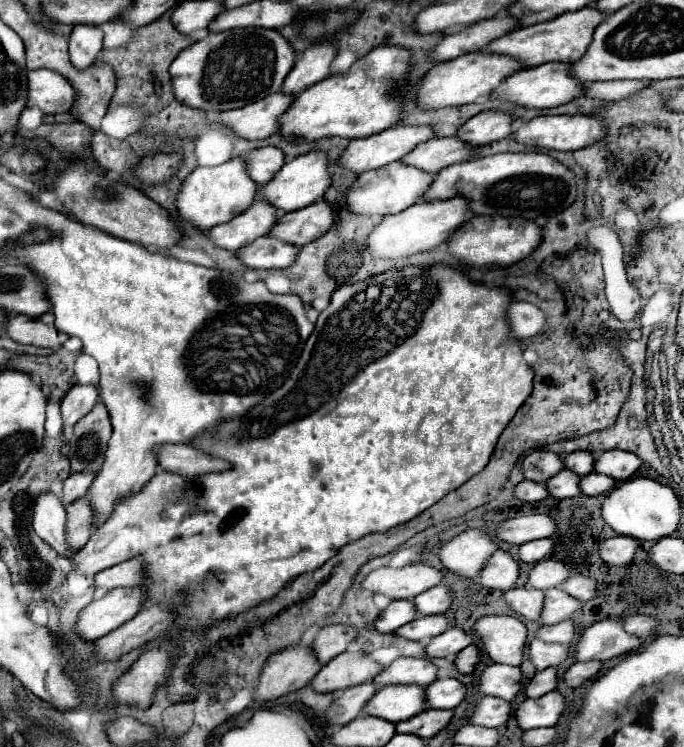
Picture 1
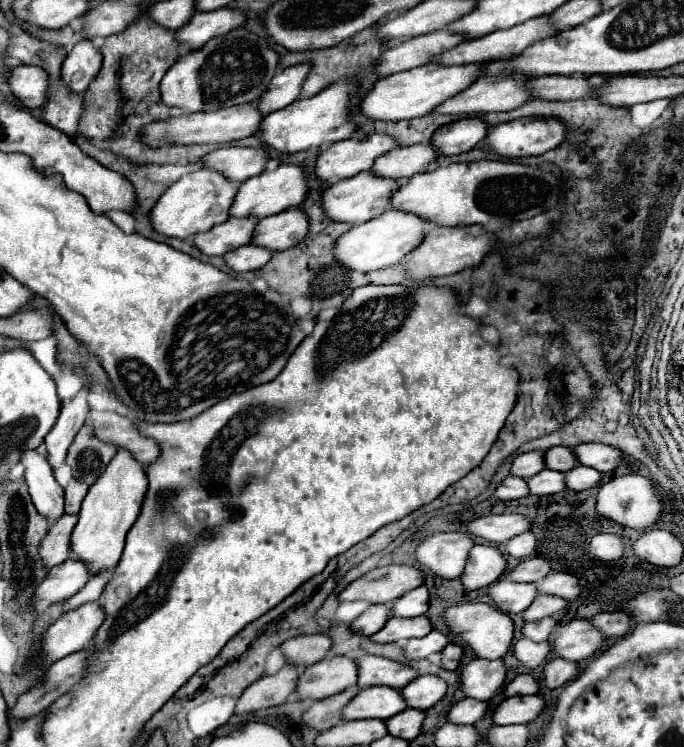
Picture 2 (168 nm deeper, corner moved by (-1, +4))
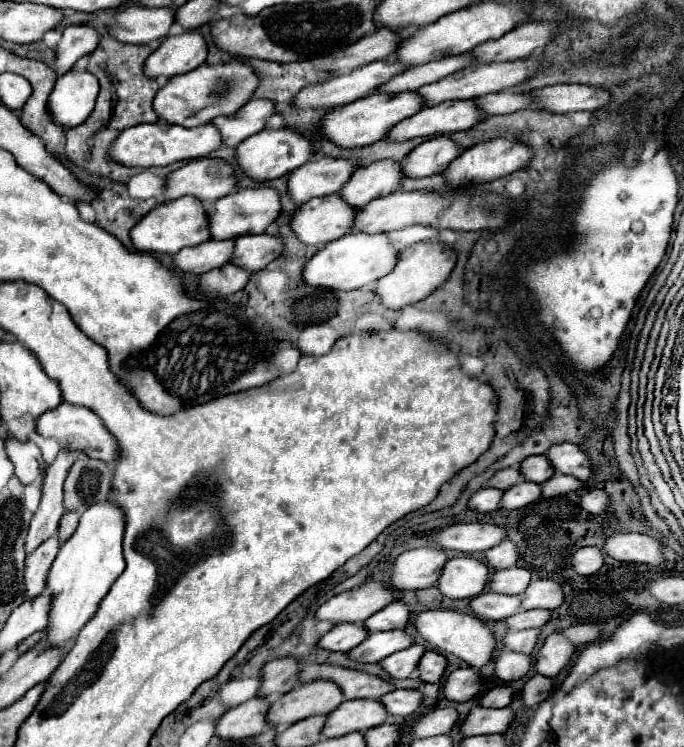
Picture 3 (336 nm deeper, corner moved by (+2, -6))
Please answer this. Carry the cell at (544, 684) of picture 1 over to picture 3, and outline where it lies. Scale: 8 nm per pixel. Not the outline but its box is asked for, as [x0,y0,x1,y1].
[480,685,514,707]

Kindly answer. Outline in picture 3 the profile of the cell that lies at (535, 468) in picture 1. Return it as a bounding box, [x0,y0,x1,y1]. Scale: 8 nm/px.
[490,467,524,491]

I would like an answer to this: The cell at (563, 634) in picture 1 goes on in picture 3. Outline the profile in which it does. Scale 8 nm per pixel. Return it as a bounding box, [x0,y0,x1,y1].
[504,629,540,655]

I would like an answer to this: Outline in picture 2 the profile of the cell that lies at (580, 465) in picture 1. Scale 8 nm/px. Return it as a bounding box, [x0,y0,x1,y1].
[543,447,575,471]

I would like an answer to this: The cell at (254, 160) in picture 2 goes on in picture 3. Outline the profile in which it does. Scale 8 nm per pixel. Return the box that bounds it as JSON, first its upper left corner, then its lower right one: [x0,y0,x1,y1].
[164,159,236,201]

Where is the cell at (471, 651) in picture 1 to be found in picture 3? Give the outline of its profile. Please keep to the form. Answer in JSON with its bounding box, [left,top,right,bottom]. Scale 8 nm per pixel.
[418,651,448,683]

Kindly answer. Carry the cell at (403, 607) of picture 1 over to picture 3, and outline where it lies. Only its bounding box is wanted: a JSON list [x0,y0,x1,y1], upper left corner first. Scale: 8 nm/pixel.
[318,623,368,653]

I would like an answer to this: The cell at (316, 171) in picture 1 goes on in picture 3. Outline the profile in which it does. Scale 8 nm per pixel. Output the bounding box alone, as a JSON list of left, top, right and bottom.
[208,187,280,239]

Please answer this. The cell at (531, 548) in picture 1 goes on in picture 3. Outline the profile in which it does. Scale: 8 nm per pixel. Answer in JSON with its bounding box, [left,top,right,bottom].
[486,541,518,569]

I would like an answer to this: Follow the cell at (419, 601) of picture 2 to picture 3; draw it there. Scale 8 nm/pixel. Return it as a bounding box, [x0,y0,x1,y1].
[364,601,410,633]

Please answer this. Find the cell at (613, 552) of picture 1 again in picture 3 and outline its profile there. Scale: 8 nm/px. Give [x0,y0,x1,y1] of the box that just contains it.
[572,547,604,575]

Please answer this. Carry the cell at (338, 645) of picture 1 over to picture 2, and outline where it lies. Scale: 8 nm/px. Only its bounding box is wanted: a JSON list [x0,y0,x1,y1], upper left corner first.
[281,635,331,667]

